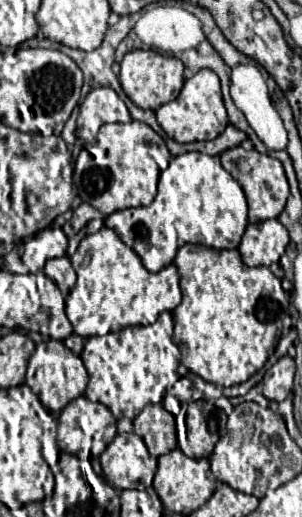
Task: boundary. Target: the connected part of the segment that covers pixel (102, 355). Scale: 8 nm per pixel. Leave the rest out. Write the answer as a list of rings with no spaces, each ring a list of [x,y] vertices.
[[[164,311],[156,323],[126,327],[104,337],[88,337],[80,355],[90,375],[86,397],[106,405],[116,419],[134,419],[148,403],[162,403],[170,381],[176,381],[180,351],[172,341],[172,315]]]

